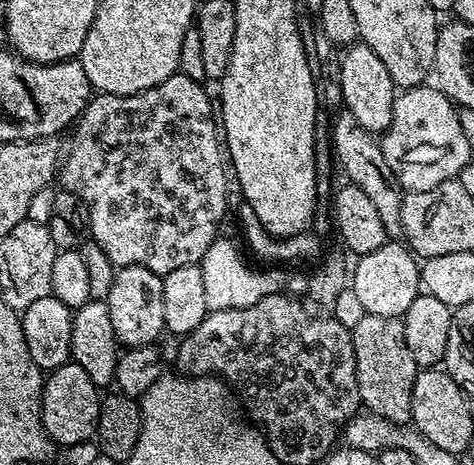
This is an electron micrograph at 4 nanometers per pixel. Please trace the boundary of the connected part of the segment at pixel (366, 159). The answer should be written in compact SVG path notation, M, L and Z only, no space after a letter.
M342 110L333 117L330 126L330 143L337 167L339 169L342 167L346 171L345 179L351 184L360 186L360 190L364 190L364 194L368 194L368 199L376 205L376 211L380 213L380 222L384 222L387 237L401 237L400 206L404 189L398 185L396 174L392 174L388 162L384 162L379 137L373 132L364 130L364 126L356 122L356 117L351 112Z

